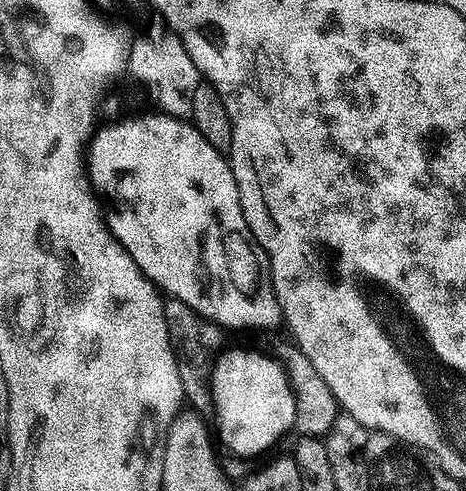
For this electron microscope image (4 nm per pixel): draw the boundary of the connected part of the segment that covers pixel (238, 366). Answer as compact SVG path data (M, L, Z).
M227 348L218 354L210 374L213 416L218 417L216 437L237 457L256 459L266 453L282 436L291 432L296 415L294 392L287 370L266 353L254 349Z

